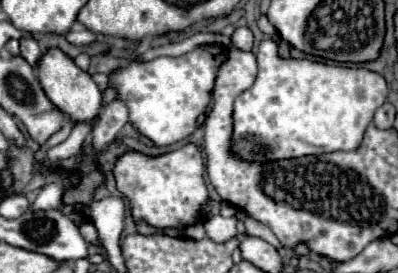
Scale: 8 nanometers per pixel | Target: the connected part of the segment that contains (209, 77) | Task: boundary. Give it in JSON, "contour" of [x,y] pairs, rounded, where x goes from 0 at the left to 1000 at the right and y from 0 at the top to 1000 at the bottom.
{"contour":[[[558,161],[492,168],[457,205],[402,205],[377,227],[327,227],[271,271],[271,315],[291,330],[291,359],[322,396],[332,462],[382,513],[392,535],[427,535],[472,505],[492,476],[492,440],[518,410],[548,249],[573,212]]]}

